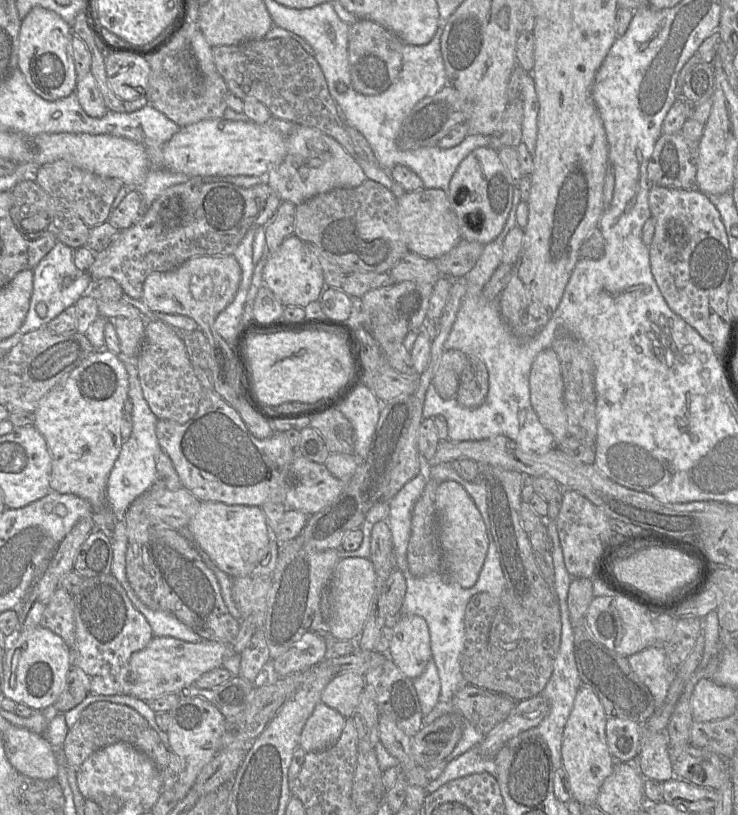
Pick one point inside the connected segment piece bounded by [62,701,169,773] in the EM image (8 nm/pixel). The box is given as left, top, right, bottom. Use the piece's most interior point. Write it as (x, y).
(101, 723)

